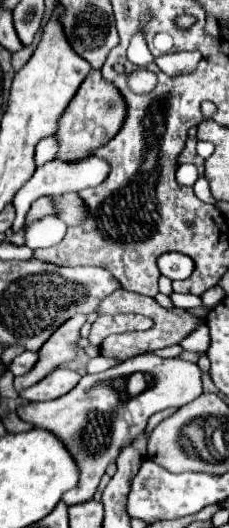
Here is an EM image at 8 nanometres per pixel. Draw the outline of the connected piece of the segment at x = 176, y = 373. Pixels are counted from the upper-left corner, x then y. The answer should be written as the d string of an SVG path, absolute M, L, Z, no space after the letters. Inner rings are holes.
M140 354L106 372L82 376L82 380L74 386L74 390L64 394L60 400L34 402L34 404L20 406L18 416L38 428L46 428L46 430L58 434L58 438L62 438L64 444L68 446L68 450L74 454L74 458L82 470L82 476L80 476L78 486L62 496L62 502L66 502L66 506L74 506L74 504L92 500L106 466L118 456L118 452L124 446L128 446L146 428L148 418L154 412L166 410L170 406L180 408L180 406L196 400L200 394L202 394L202 372L196 364L186 362L182 358L160 358L156 354ZM134 372L144 374L146 384L148 384L146 390L140 392L138 396L122 394L114 386L114 382L126 380ZM90 412L98 412L98 416L100 416L100 430L96 434L94 448L86 448L86 442L84 442L84 430L90 422L88 420Z

